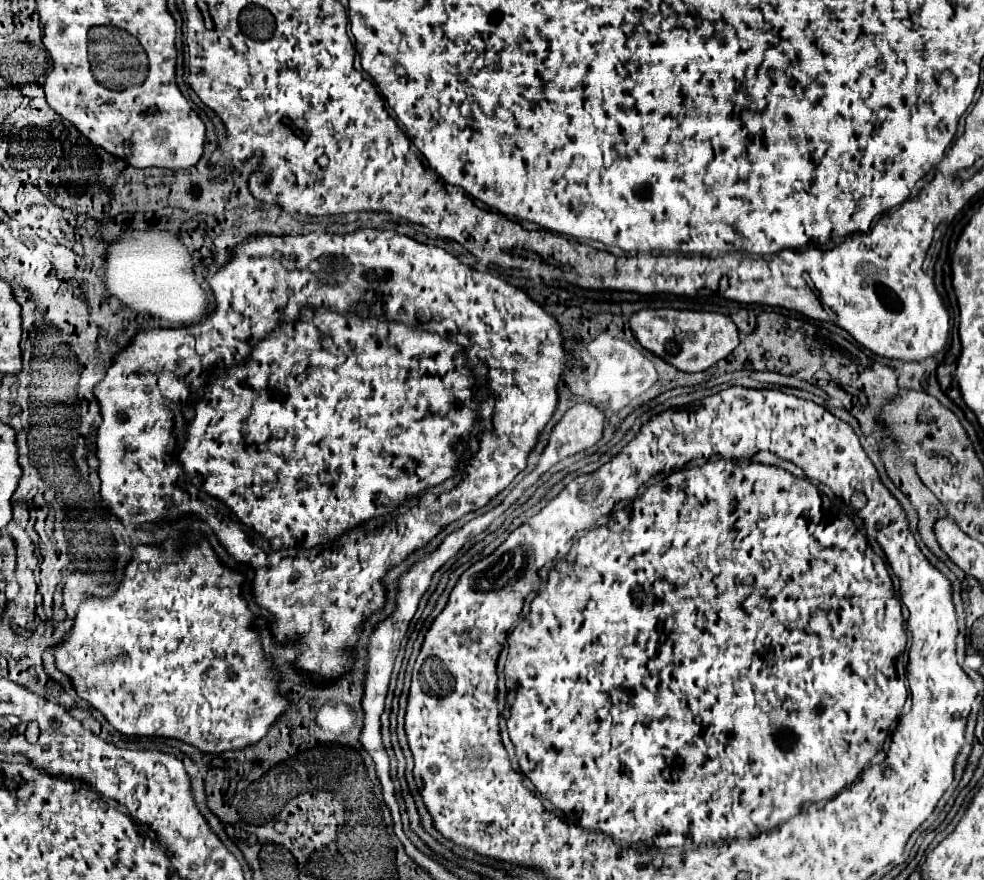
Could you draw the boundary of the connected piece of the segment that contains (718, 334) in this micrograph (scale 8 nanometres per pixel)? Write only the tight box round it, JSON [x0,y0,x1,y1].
[630,310,740,372]

